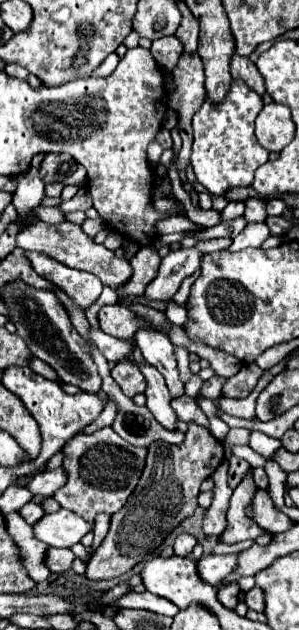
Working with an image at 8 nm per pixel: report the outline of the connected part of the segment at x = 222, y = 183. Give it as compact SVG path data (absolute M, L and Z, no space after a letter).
M233 81L231 91L227 93L227 97L219 103L213 105L209 99L203 103L203 107L195 113L193 117L193 153L191 153L191 167L197 175L197 181L213 195L223 195L227 189L233 187L249 187L253 183L253 173L257 171L257 167L261 167L267 157L269 151L263 149L259 145L259 141L255 139L255 117L261 111L263 103L261 97L249 89L245 83L241 81Z

